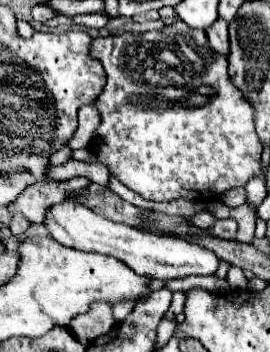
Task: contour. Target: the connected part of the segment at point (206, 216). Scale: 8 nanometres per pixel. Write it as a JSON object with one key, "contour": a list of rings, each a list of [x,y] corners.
{"contour":[[[202,211],[198,217],[192,217],[192,219],[188,219],[192,225],[198,225],[198,227],[202,227],[202,229],[208,229],[212,223],[216,223],[218,219],[212,215],[212,213],[208,213],[208,211]]]}

